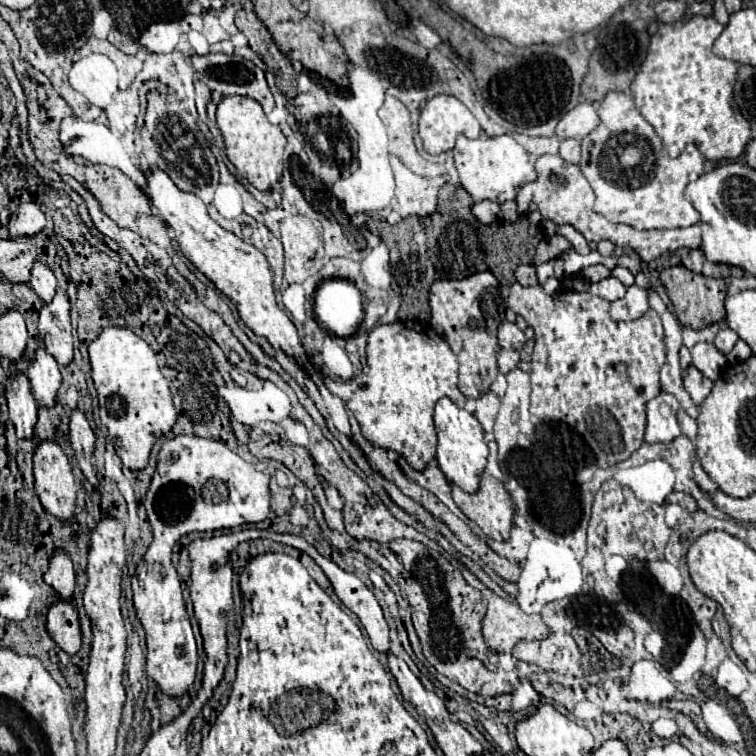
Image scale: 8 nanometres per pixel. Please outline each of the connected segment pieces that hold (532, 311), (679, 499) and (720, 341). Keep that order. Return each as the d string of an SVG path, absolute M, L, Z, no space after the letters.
M518 282L510 286L510 298L508 298L508 306L510 310L514 310L518 316L522 316L530 328L534 328L536 340L534 340L534 352L532 352L532 370L530 370L530 380L532 380L532 406L530 412L536 418L556 418L558 422L568 422L568 426L574 426L576 422L580 422L580 418L584 418L584 438L588 438L588 442L592 442L592 446L596 446L596 460L600 466L614 466L618 462L624 462L632 456L632 452L636 452L642 444L644 444L644 428L646 428L646 404L648 400L656 398L660 394L660 368L666 360L666 348L664 348L664 328L660 322L658 312L648 310L642 318L634 320L634 322L614 322L610 318L610 302L600 298L600 296L592 296L588 292L576 292L576 290L566 290L560 288L556 290L552 296L544 294L542 286L532 286L532 288L524 288Z
M672 492L668 498L666 498L666 504L678 504L678 506L682 506L684 510L688 510L688 512L696 512L698 510L698 506L696 506L696 502L694 502L694 498L690 496L690 494L684 494L684 492Z
M722 328L722 330L718 332L716 340L714 340L714 346L716 346L722 354L728 354L728 352L734 348L736 342L738 342L738 334L736 334L734 330L730 330L730 328Z

